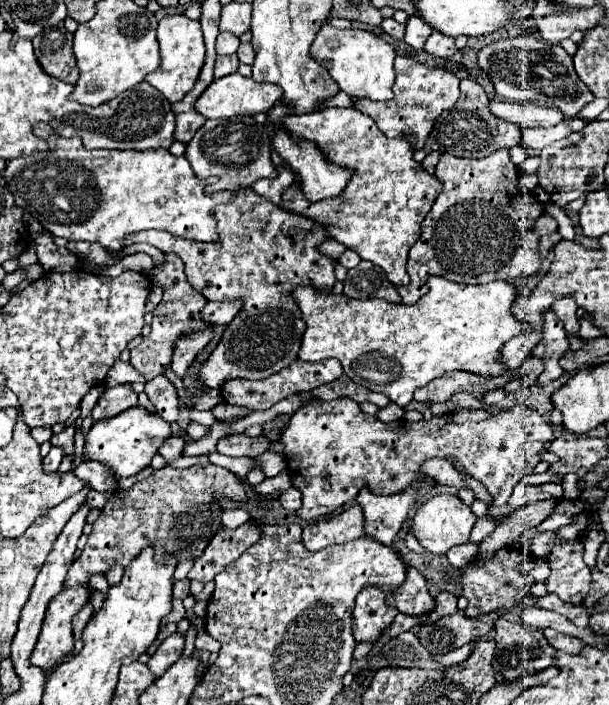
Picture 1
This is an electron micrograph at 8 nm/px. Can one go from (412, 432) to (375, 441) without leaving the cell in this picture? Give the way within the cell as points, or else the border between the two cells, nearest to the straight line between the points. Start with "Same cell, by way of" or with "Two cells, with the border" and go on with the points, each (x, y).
Same cell, by way of (392, 435)

